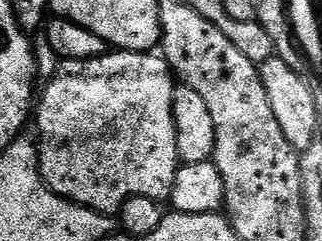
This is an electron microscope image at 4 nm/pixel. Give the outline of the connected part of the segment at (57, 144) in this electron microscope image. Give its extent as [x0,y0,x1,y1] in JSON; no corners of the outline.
[37,50,181,214]

